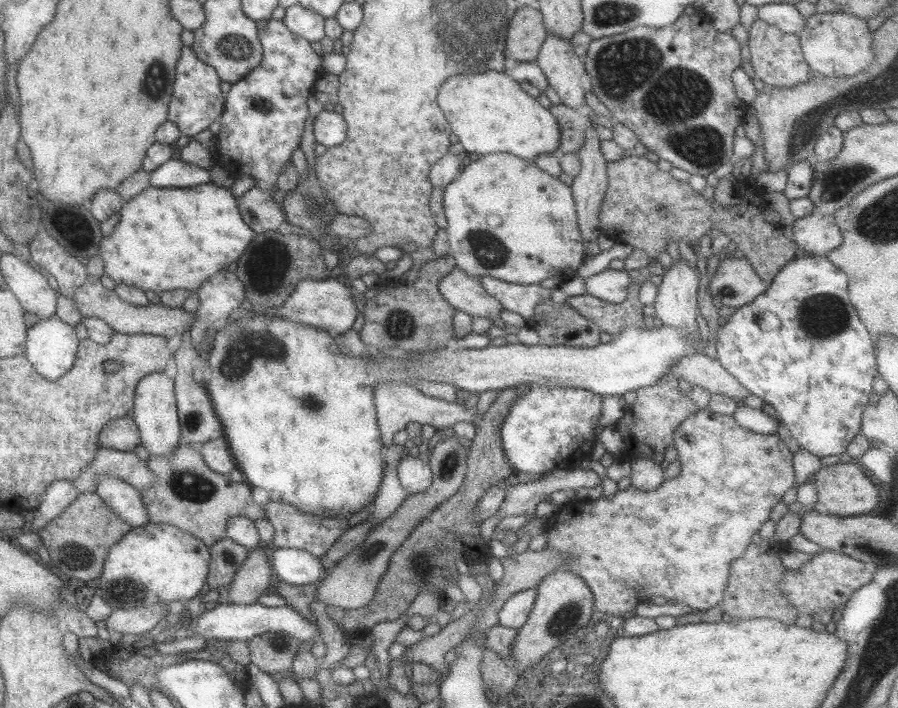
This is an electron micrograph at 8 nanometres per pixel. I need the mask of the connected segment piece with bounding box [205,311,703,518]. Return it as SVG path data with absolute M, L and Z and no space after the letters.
M254 311L243 313L243 317L238 314L233 314L229 321L224 324L223 328L216 330L213 348L211 352L206 355L208 358L208 370L206 373L205 384L206 390L210 395L214 410L220 419L222 428L222 435L227 439L229 448L235 461L237 468L244 474L247 483L252 487L264 488L269 498L276 502L286 502L286 504L294 505L300 512L304 514L314 514L314 516L322 516L322 518L342 518L342 516L349 517L351 514L358 510L362 510L364 506L372 506L376 498L376 492L380 488L384 474L384 445L382 445L382 437L377 420L376 400L374 400L374 387L378 383L384 381L392 381L394 383L402 383L404 385L413 384L416 386L416 380L426 379L430 382L446 382L446 384L453 384L462 390L468 390L469 393L481 393L486 390L500 391L504 388L512 388L512 386L520 386L520 384L530 385L531 387L538 386L578 386L584 390L591 390L594 394L600 396L623 396L626 392L638 390L638 388L648 387L654 385L664 373L670 372L675 362L679 362L680 358L685 358L691 354L698 353L702 350L703 343L700 334L684 336L678 328L674 326L666 326L666 324L656 326L654 329L640 329L636 327L626 327L619 335L613 338L612 341L607 343L600 343L598 346L590 348L573 347L570 345L532 345L526 346L522 343L507 343L503 346L488 345L486 348L462 348L462 350L449 346L446 348L438 348L436 350L424 350L424 353L399 353L395 351L380 351L378 348L370 348L368 355L354 356L344 355L336 342L336 337L328 334L326 330L314 328L300 322L290 322L286 318L280 316L269 316L268 313L258 313Z

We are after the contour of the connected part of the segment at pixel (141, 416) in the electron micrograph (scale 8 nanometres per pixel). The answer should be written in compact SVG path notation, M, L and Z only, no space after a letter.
M163 371L148 374L136 387L133 418L138 426L140 445L144 446L151 456L172 454L180 443L181 432L174 383L175 380Z

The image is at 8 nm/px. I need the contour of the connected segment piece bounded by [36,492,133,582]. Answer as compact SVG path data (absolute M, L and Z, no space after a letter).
M82 492L54 520L48 521L42 530L36 530L44 546L50 553L52 565L64 578L77 582L92 582L102 575L102 566L106 562L110 547L114 546L133 527L124 522L118 514L106 506L106 502L96 492Z

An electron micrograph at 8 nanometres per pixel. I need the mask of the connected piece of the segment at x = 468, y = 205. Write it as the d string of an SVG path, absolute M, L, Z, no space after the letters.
M507 153L482 155L478 160L474 160L465 166L459 176L444 187L442 204L444 205L444 213L448 220L448 227L446 228L450 244L448 254L454 257L458 269L464 270L464 272L475 278L494 277L498 278L498 280L503 279L506 282L523 285L540 285L540 282L549 279L561 283L576 277L578 268L580 268L588 258L583 243L584 237L582 237L582 233L580 233L579 229L575 198L573 197L571 186L562 182L559 177L552 176L540 170L540 168L536 166L534 159L523 160L518 156Z

